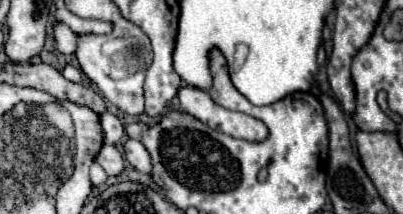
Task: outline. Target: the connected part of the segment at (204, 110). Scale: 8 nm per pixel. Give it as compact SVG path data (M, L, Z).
M190 85L182 87L178 91L178 99L184 113L190 113L192 117L200 119L202 123L226 135L232 135L236 139L246 139L246 141L262 141L268 135L268 129L262 121L254 119L252 115L230 111L216 105L210 99L210 95L198 87L190 87Z

